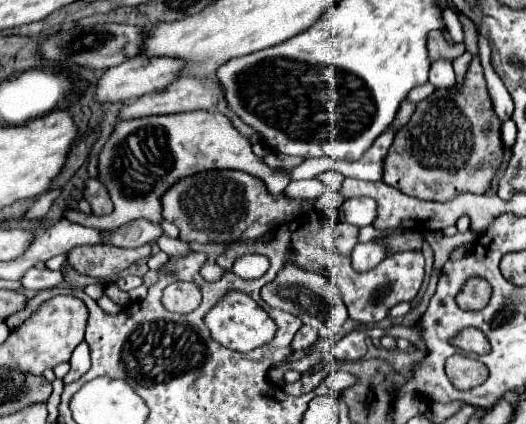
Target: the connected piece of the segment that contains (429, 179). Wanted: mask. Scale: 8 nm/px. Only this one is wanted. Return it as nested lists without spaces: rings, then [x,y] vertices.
[[[475,57],[465,73],[463,85],[435,89],[415,105],[409,123],[393,139],[383,167],[383,181],[409,195],[433,201],[449,201],[461,193],[487,193],[503,161],[501,119],[495,115],[483,69]]]

